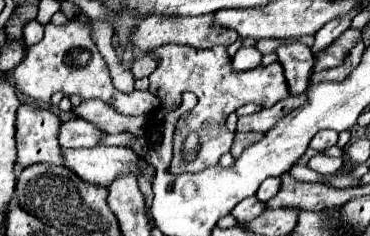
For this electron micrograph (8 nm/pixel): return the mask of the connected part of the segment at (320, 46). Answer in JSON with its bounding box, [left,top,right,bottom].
[311,19,351,55]

